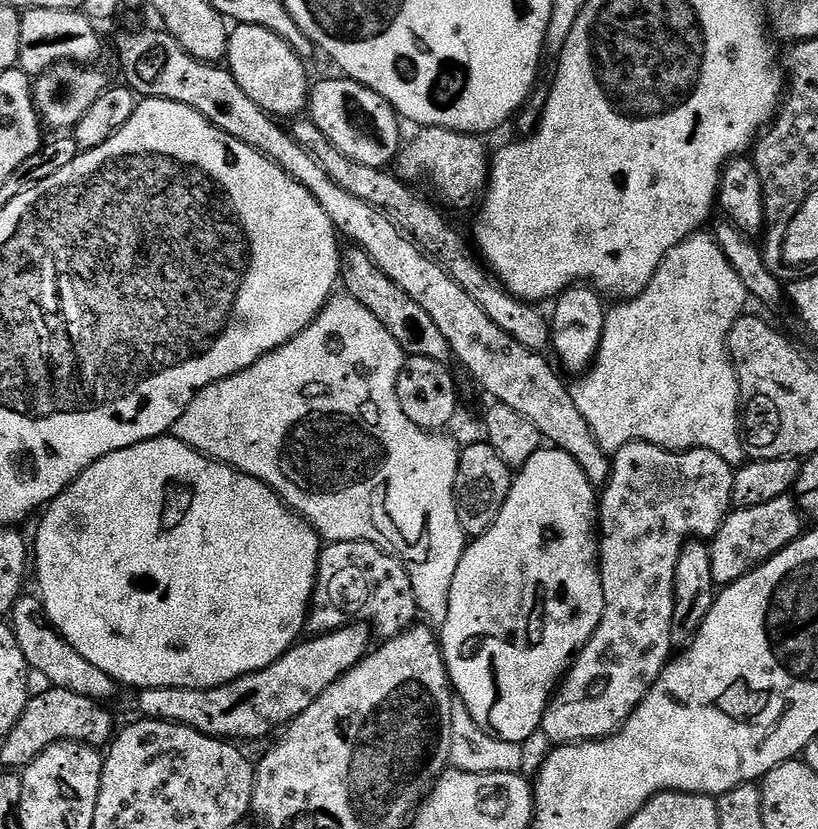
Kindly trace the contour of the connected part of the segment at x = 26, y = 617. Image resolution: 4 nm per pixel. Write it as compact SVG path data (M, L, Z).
M21 595L10 613L10 627L18 638L18 646L22 646L22 654L26 658L29 669L38 670L50 678L52 687L70 690L70 694L82 694L82 698L109 702L116 696L118 685L106 674L106 670L98 670L91 662L86 662L70 642L60 637L59 632L48 622L44 612L44 601L39 595Z

